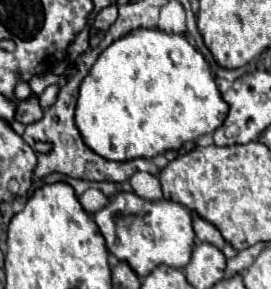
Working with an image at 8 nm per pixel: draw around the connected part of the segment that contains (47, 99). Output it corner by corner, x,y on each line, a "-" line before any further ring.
49,85
41,95
39,95
39,103
43,109
51,107
57,101
57,93
59,93
59,85

